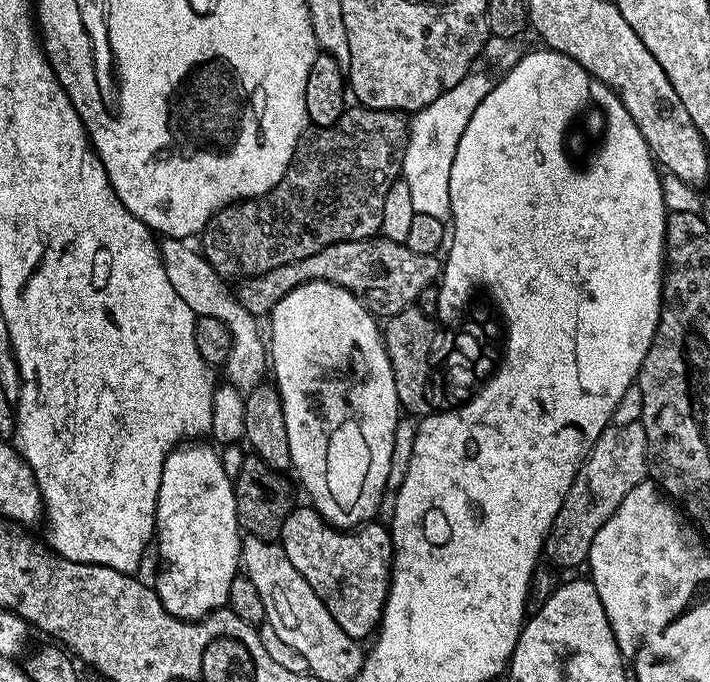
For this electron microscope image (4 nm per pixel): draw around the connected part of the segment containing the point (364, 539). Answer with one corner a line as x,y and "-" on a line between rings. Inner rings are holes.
296,506
286,522
282,522
278,537
286,558
290,558
294,570
310,582
314,594
322,598
322,606
330,610
330,618
334,618
350,638
361,642
367,641
379,629
388,597
392,534
385,525
383,528
376,523
341,530
326,523
315,508

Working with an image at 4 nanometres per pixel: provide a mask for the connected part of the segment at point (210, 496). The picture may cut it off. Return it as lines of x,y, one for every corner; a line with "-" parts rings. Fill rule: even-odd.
188,442
183,446
173,448
172,453
166,458
162,478
158,486
158,502
156,503
156,531
154,533
155,543
160,543
160,556
164,559
164,565
160,568
160,577
154,580
154,587
160,605
163,606
170,614
174,614
179,620
201,620
208,616
215,608
223,608
228,603
230,594
230,582
238,575
238,565
242,560
242,529
238,518
236,517
236,489
234,487
233,477
226,474
226,470
220,461
220,452
212,449
208,442

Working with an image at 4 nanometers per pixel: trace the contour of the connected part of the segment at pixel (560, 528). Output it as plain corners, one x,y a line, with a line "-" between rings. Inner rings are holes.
611,423
594,442
592,452
576,473
570,494
562,502
562,510
551,520
552,528
544,537
543,555
547,563
560,568
576,568
588,559
594,534
602,530
606,518
618,510
618,502
648,476
648,443
646,430
635,424
-
557,564
557,565
556,565
-
560,567
560,568
559,568

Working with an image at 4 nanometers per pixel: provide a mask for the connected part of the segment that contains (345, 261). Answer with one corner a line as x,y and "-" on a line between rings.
383,238
371,240
347,240
324,248
310,258
297,264
278,266
261,276
249,276
239,285
238,297
242,306
258,318
264,318
272,307
290,290
294,290
305,280
329,280
331,284
342,286
360,297
369,309
385,308
385,313
395,314
402,308
415,305
420,290
437,283
442,276
442,260
439,255
423,256
414,254
404,244
390,242

